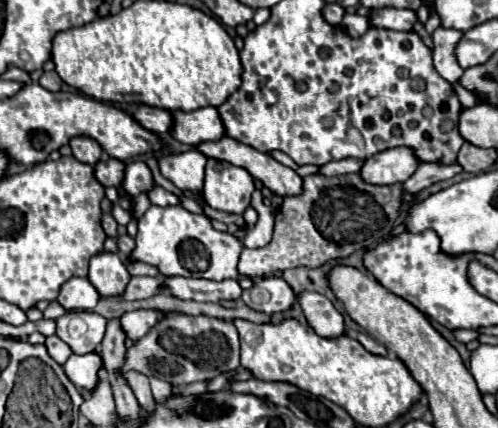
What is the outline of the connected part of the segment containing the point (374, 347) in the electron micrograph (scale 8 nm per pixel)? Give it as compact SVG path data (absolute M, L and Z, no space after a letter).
M358 333L356 339L358 339L358 341L362 343L362 347L364 347L368 353L372 353L372 355L386 355L386 353L388 353L386 347L380 345L378 341L374 341L368 333Z

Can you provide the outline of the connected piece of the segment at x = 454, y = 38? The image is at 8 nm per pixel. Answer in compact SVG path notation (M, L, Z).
M438 27L432 33L432 43L434 43L434 67L436 71L450 83L456 83L464 69L456 63L454 59L454 47L460 41L462 31L456 29L444 29Z

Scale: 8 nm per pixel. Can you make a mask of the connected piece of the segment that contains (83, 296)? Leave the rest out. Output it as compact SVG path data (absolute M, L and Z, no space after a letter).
M74 277L66 281L60 289L58 303L68 311L92 311L98 303L100 295L94 285L84 277Z

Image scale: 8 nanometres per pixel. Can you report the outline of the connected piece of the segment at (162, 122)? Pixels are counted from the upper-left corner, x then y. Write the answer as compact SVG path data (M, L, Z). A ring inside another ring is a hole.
M140 105L138 111L134 113L134 119L154 131L154 133L166 133L172 129L172 113L168 109L156 109L156 107L150 107L150 105Z

